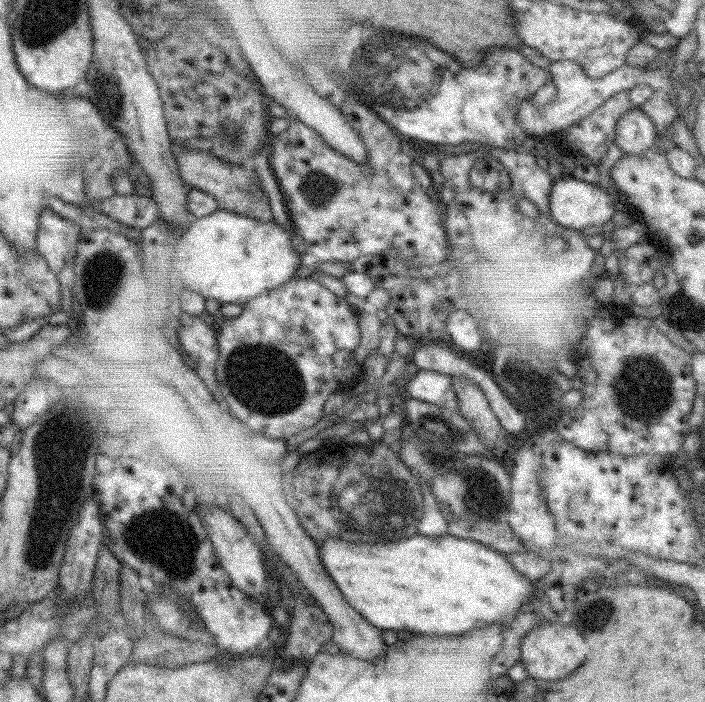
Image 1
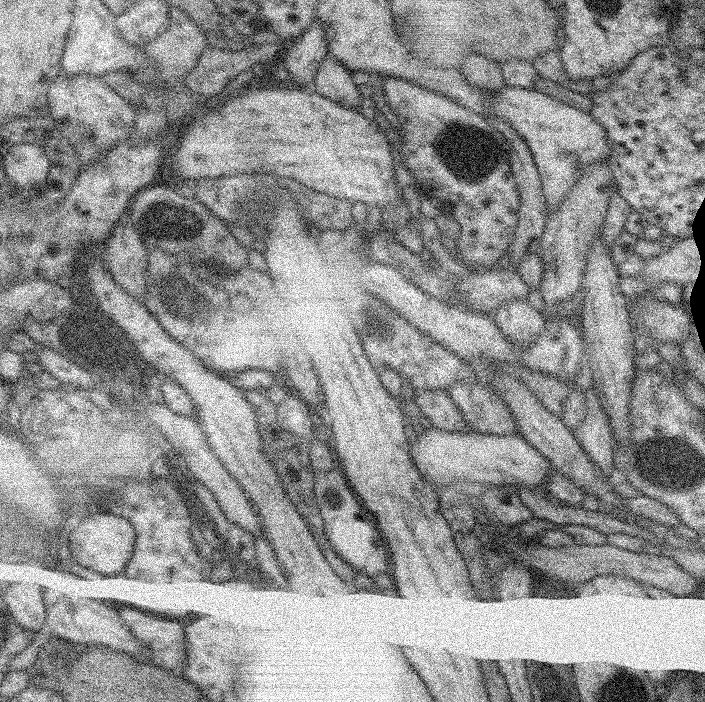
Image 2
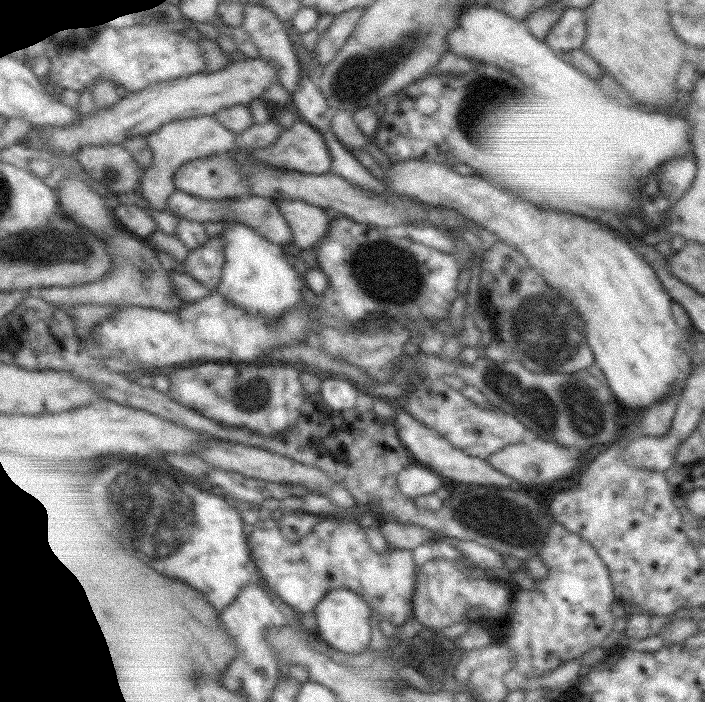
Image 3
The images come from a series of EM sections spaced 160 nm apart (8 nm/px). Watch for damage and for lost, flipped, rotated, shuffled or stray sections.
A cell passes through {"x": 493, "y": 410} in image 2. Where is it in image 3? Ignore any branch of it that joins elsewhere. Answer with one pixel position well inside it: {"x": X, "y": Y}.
{"x": 309, "y": 225}

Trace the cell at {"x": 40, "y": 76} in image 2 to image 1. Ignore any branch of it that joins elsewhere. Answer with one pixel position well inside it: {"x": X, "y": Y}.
{"x": 652, "y": 673}

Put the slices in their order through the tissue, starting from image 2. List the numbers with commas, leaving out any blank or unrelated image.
2, 3, 1

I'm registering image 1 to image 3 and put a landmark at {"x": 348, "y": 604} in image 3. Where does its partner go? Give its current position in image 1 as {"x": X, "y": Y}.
{"x": 549, "y": 213}

